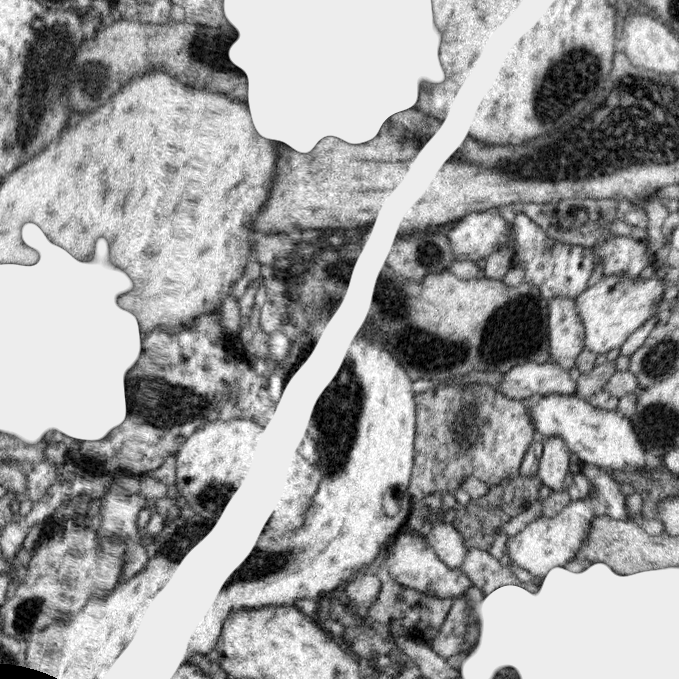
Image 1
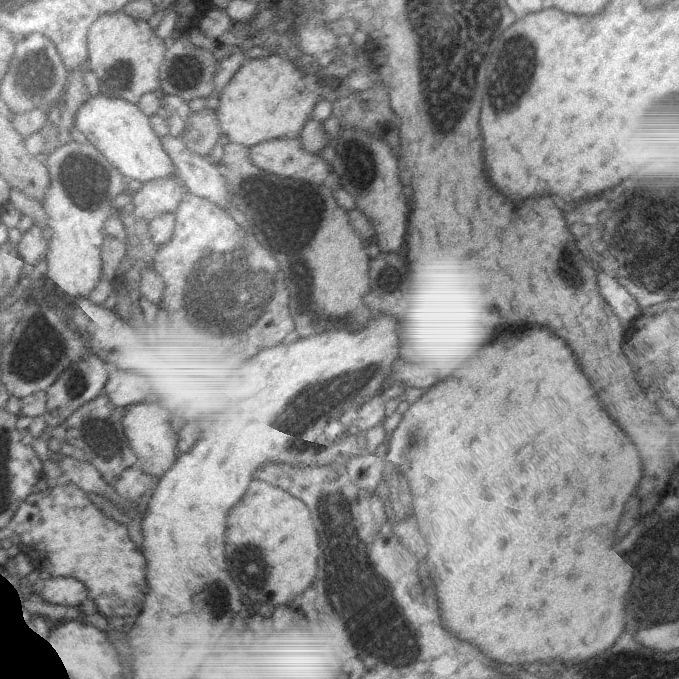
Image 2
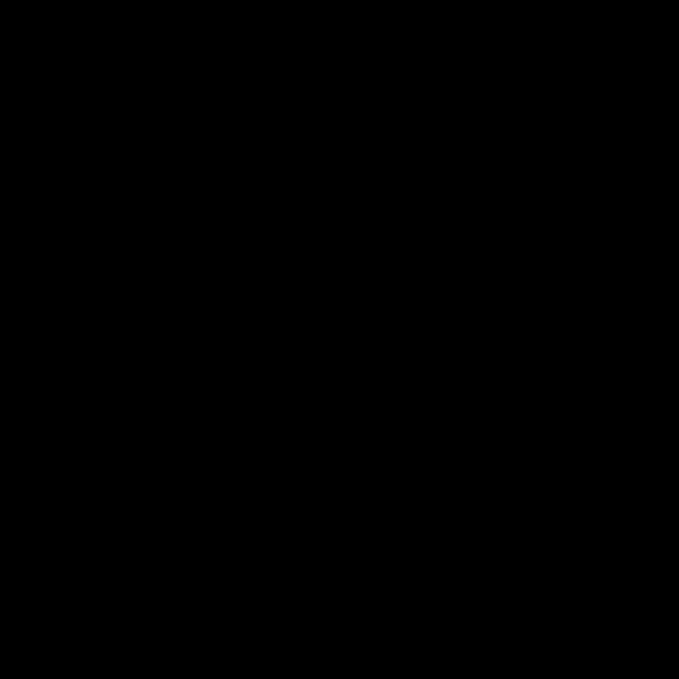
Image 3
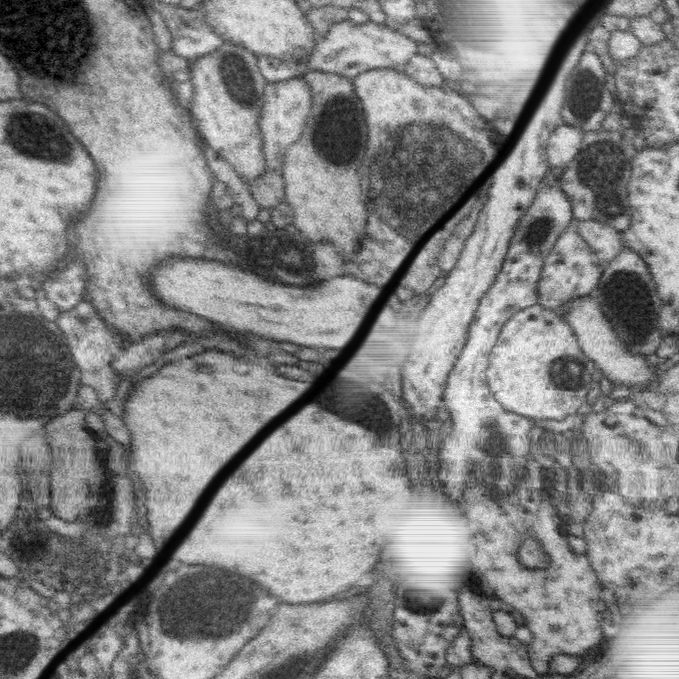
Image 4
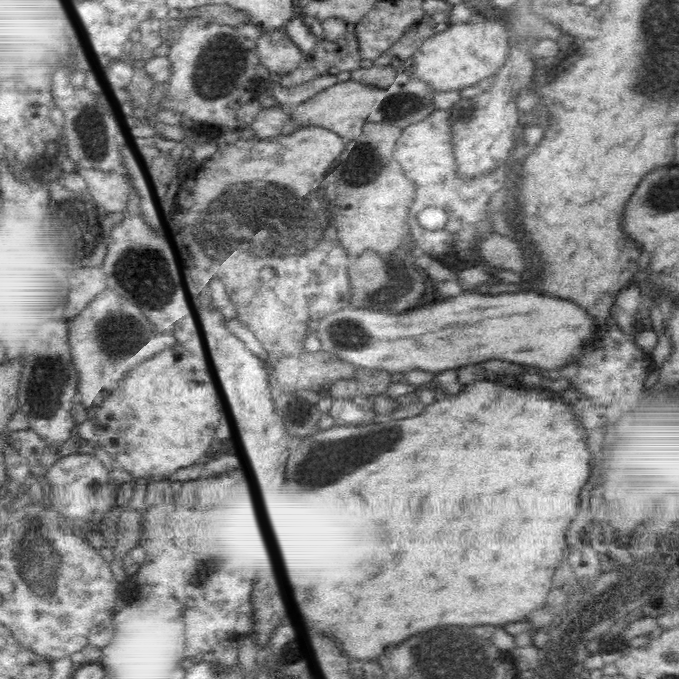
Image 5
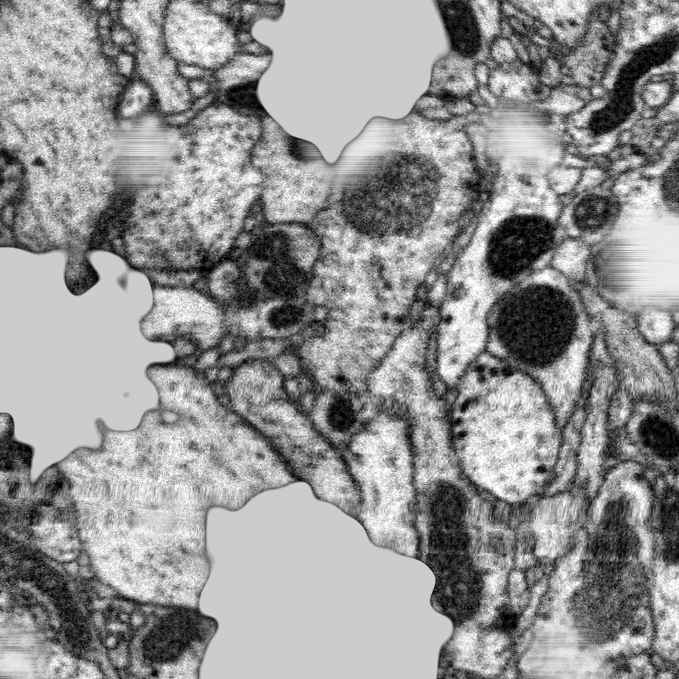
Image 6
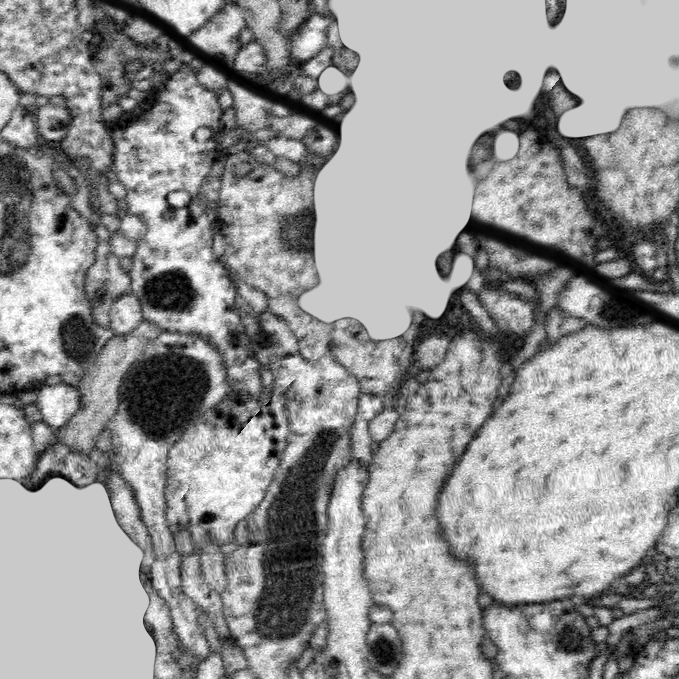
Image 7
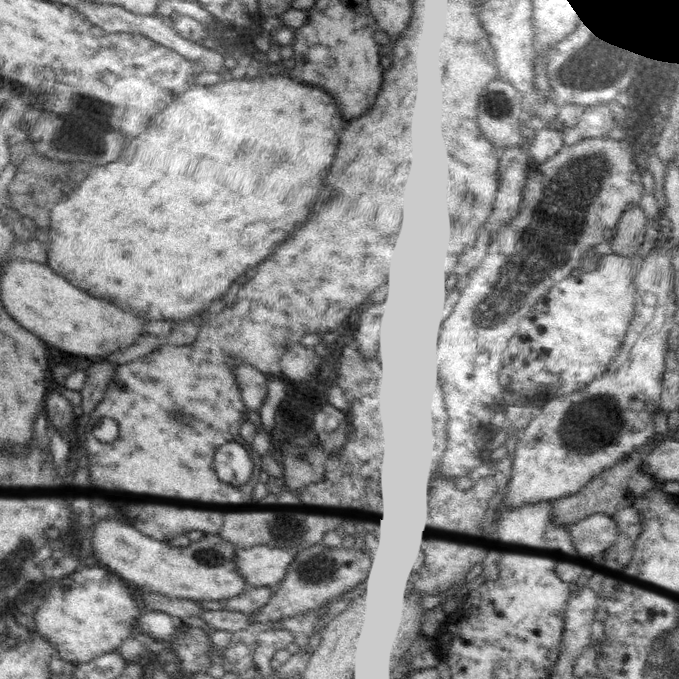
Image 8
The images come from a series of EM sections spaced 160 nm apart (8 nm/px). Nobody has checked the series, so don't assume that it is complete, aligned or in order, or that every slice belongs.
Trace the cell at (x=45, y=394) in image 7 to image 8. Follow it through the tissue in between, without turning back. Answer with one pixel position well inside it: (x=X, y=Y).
(x=673, y=460)

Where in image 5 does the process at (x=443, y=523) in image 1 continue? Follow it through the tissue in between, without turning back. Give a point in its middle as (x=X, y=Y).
(x=110, y=191)

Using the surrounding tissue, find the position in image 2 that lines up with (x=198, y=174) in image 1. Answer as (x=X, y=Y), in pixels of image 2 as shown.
(x=512, y=430)

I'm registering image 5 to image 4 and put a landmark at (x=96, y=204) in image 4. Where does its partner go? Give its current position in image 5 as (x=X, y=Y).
(x=602, y=253)

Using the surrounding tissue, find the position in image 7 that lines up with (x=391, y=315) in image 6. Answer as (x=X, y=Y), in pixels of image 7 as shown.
(x=307, y=344)

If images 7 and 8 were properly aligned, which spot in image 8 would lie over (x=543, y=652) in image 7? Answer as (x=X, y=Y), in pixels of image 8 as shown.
(x=334, y=31)

